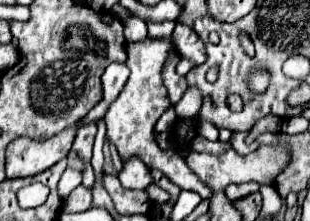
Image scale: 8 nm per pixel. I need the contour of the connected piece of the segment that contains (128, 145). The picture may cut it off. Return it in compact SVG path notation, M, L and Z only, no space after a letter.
M146 37L144 41L138 43L130 43L128 45L128 69L130 69L130 79L124 85L122 93L116 97L116 101L108 107L106 111L106 137L116 145L122 163L128 161L130 157L138 157L146 167L160 170L174 185L178 185L180 189L186 191L194 191L198 193L202 199L212 199L212 189L208 185L204 185L186 165L186 161L178 155L175 149L162 150L158 147L154 140L154 125L160 119L160 115L170 107L170 99L168 99L168 91L162 83L162 69L164 63L170 55L170 51L174 49L174 41L172 37L168 39L152 39Z

